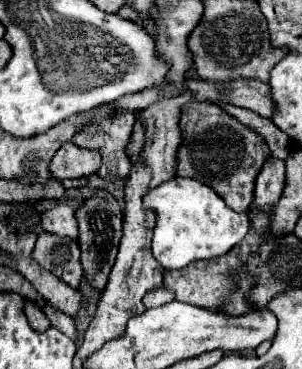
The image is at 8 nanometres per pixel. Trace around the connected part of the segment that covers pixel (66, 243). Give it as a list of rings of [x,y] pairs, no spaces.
[[[40,233],[32,251],[32,259],[70,287],[80,287],[84,269],[80,263],[80,245],[74,239]]]

